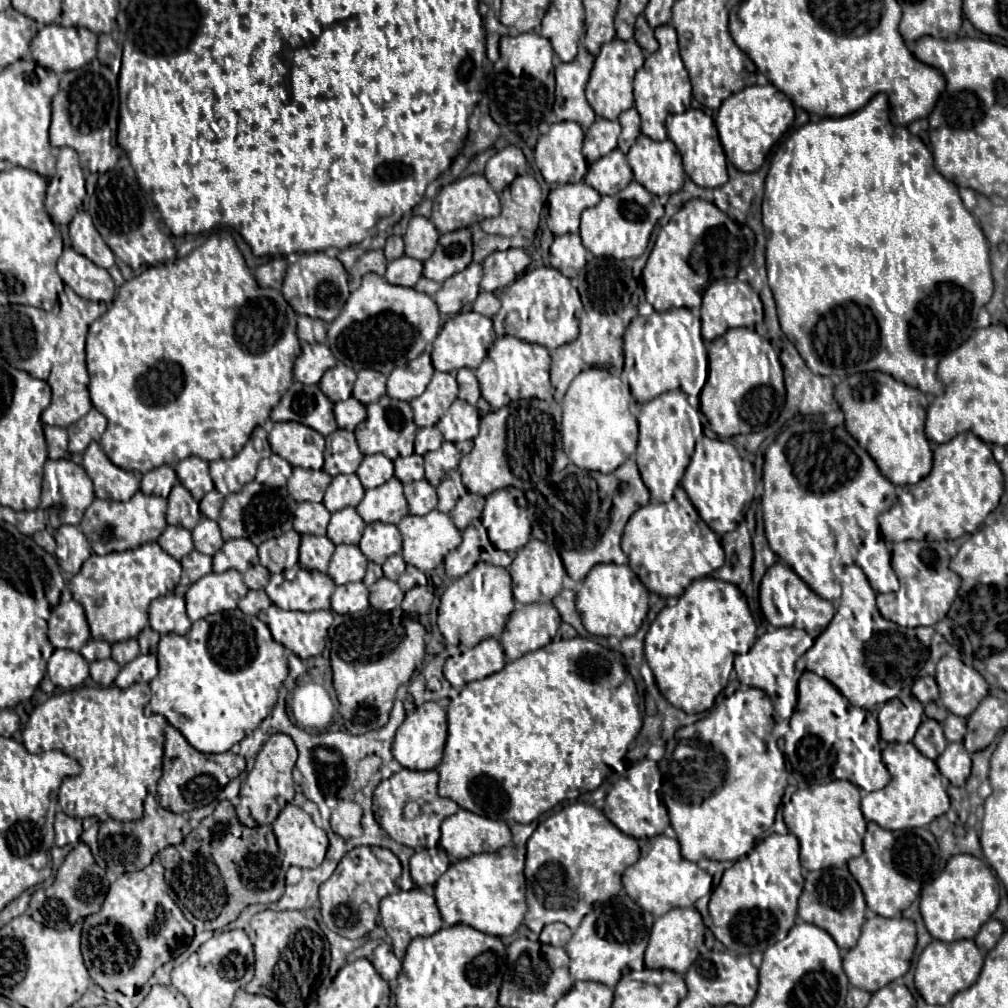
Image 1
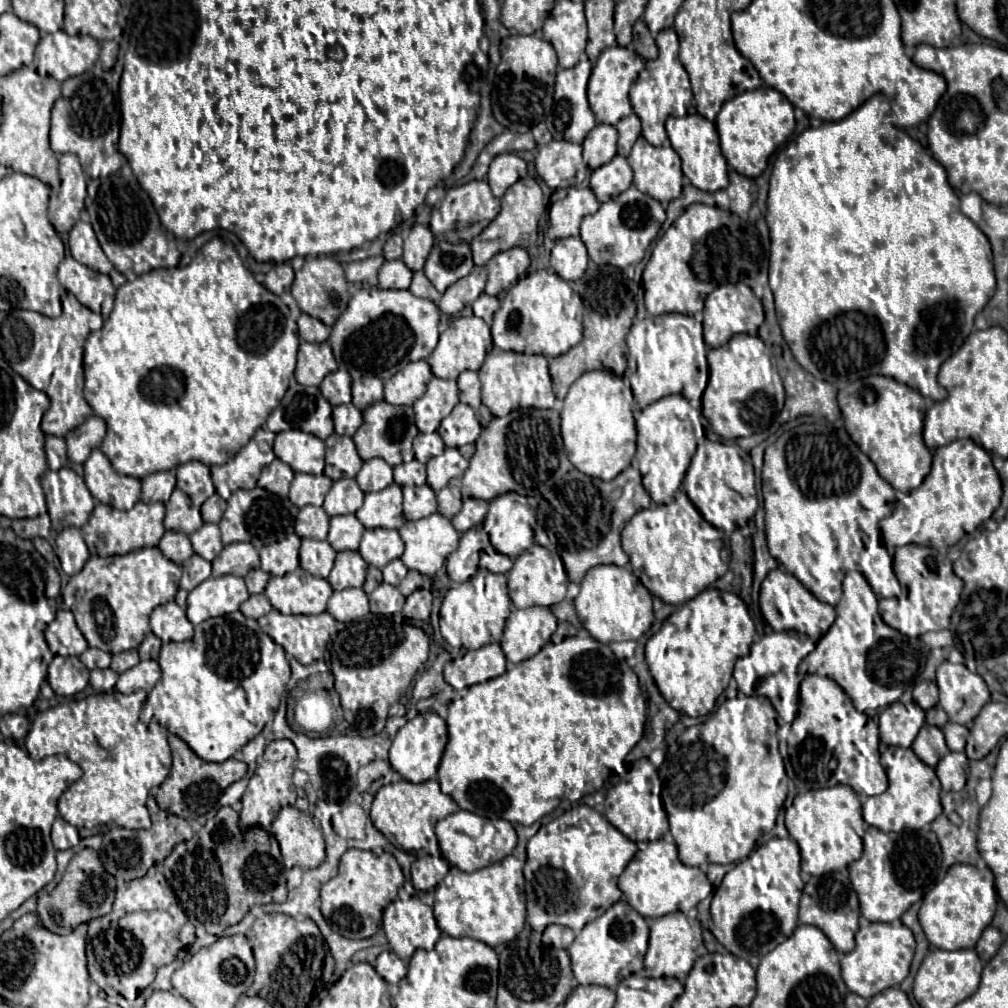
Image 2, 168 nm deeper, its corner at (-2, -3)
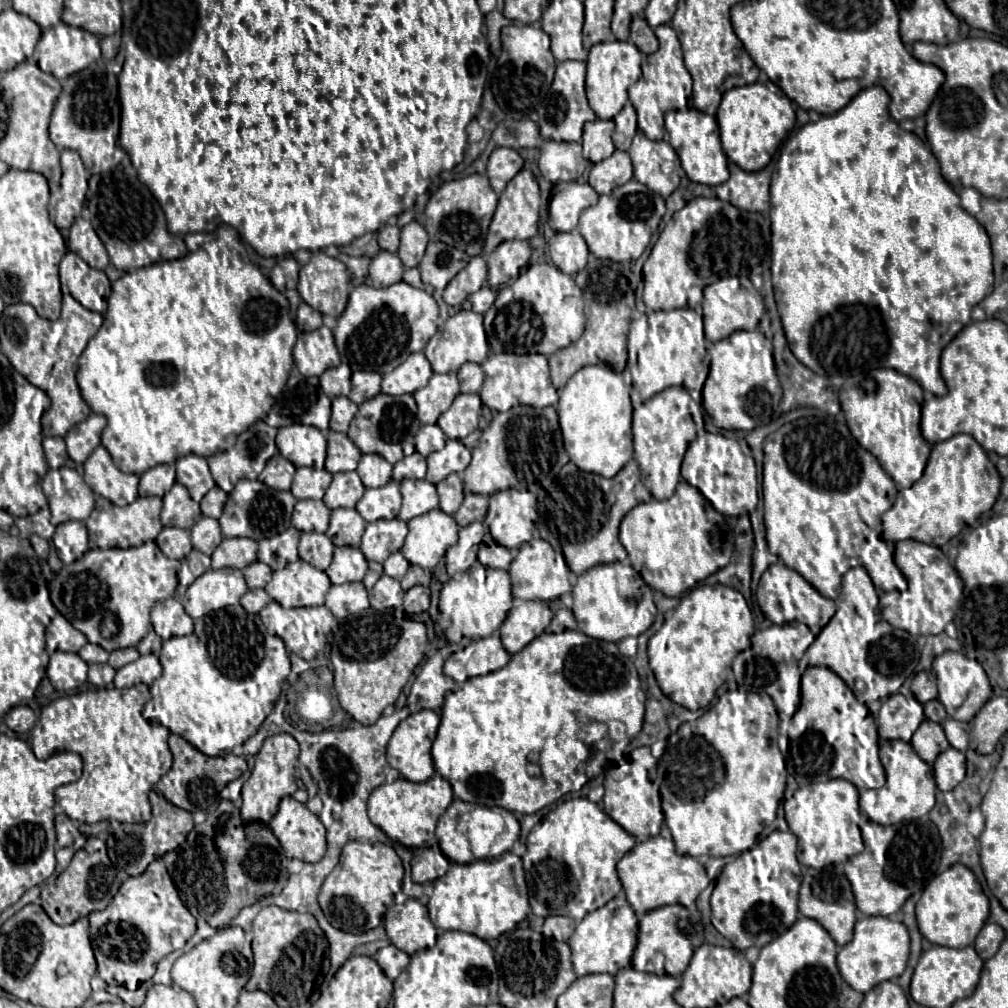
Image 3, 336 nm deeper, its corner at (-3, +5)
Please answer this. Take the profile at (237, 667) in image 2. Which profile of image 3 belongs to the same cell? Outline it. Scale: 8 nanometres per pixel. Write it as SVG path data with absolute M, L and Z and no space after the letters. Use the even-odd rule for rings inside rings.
M241 605L199 617L191 635L171 637L163 643L159 661L163 665L163 675L149 686L151 700L144 705L143 717L156 725L167 727L175 735L181 735L209 757L227 755L235 745L243 745L251 735L257 733L279 699L283 681L291 673L285 643L279 637L269 635L259 615L247 613Z

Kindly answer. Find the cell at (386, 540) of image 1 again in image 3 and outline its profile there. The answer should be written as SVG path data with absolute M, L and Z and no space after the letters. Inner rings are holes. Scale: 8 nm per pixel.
M381 519L365 527L361 539L361 551L369 561L383 563L391 553L403 547L407 535L407 523L401 519Z

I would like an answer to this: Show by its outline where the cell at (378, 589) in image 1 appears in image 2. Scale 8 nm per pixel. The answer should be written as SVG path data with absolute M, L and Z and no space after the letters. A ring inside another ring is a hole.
M380 583L372 593L370 593L370 611L378 615L392 615L398 613L404 607L406 597L388 583Z

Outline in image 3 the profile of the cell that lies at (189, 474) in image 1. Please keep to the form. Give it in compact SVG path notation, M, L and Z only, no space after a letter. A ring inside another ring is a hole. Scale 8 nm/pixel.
M187 455L177 461L177 483L185 485L195 501L201 501L203 495L215 487L209 465L205 457L199 455Z

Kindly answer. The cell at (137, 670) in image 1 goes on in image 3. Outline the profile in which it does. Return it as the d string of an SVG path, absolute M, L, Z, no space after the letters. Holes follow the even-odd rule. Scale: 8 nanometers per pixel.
M143 655L137 661L117 669L115 675L115 687L133 687L137 683L151 685L161 675L161 663L155 655Z

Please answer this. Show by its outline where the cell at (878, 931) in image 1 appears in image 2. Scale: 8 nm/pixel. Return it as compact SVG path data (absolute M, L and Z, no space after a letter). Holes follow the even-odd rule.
M870 923L856 933L856 949L842 955L842 979L846 981L852 993L858 993L864 999L874 997L876 993L898 985L910 971L914 957L916 941L912 931L902 923Z

